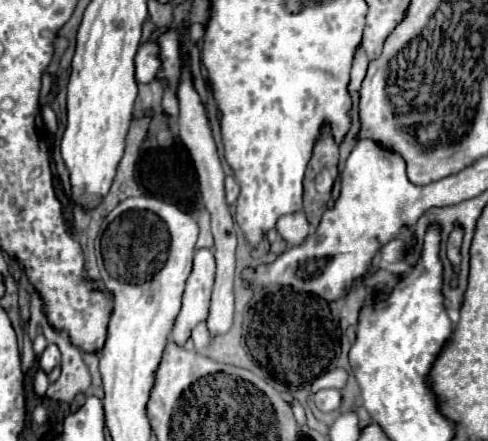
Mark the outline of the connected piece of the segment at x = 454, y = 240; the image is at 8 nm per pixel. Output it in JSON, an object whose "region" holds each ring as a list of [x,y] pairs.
{"region":[[[456,225],[456,229],[452,231],[452,235],[448,239],[448,259],[452,261],[456,271],[460,265],[460,243],[462,243],[462,229]]]}

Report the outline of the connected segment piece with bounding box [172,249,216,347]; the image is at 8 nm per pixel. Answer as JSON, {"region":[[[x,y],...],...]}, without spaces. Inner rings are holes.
{"region":[[[208,249],[196,251],[194,267],[192,267],[192,273],[190,273],[190,277],[186,281],[186,289],[184,289],[182,309],[180,309],[174,329],[172,329],[172,341],[180,347],[190,339],[192,329],[198,323],[204,323],[208,319],[214,273],[216,273],[216,263],[214,263],[212,251],[208,251]]]}

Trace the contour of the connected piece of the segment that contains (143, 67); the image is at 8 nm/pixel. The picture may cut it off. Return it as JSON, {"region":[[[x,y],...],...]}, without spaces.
{"region":[[[144,43],[134,59],[136,65],[136,81],[138,83],[150,83],[158,69],[160,69],[160,57],[158,57],[158,45],[156,43]]]}

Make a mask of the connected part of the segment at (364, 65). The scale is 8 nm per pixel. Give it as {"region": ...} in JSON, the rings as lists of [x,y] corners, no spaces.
{"region":[[[360,47],[354,55],[354,63],[352,63],[352,81],[350,81],[350,87],[360,87],[360,81],[362,81],[362,75],[366,75],[366,69],[368,69],[368,57],[366,57],[366,51]]]}

